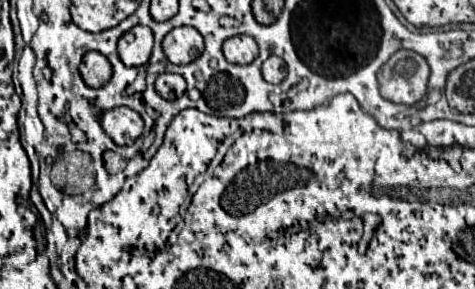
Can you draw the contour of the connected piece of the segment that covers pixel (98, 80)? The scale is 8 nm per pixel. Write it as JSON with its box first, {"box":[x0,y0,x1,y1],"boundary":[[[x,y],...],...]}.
{"box":[80,51,112,87],"boundary":[[[90,51],[84,55],[84,59],[80,63],[80,73],[82,73],[82,79],[86,85],[102,87],[112,77],[112,65],[102,53]]]}

